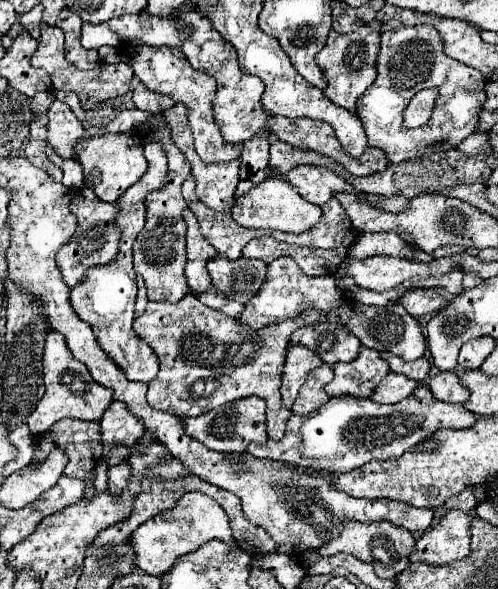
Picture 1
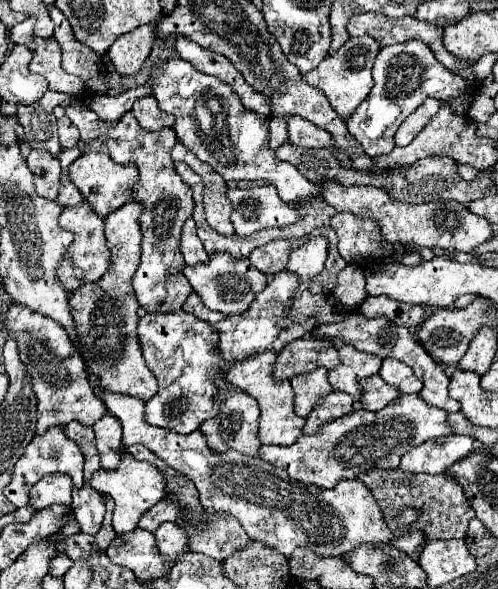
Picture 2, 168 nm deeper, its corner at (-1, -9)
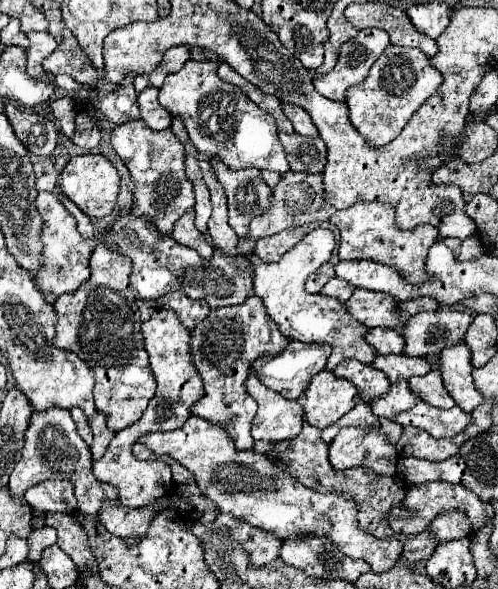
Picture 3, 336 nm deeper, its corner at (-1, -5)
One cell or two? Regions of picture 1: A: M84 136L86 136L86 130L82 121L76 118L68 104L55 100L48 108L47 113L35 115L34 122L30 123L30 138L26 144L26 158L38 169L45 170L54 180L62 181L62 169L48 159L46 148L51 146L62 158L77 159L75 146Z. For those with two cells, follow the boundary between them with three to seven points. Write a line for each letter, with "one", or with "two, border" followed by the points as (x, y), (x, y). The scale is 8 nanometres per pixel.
A: two, border (47, 113), (46, 141), (49, 145)

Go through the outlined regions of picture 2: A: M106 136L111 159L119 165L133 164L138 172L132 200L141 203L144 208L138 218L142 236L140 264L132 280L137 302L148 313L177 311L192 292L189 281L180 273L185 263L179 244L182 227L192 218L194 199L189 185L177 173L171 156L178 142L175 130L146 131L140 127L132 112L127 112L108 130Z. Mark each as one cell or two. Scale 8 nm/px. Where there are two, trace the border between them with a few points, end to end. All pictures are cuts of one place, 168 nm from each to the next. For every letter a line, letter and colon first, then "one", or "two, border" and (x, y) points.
A: one

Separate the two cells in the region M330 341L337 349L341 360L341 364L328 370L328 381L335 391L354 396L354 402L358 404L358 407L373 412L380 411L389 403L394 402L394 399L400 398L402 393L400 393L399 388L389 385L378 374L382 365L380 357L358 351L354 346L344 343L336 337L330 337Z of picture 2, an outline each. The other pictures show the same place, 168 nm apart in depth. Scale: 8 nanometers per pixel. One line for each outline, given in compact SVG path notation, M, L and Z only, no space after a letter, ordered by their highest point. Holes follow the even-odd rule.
M330 337L330 341L339 353L341 364L328 370L328 381L335 391L354 396L354 402L359 404L361 400L361 379L378 374L382 359L358 351L357 348L344 343L339 338Z
M379 374L361 379L360 388L361 400L358 407L373 412L380 411L402 394L399 388L389 385Z

